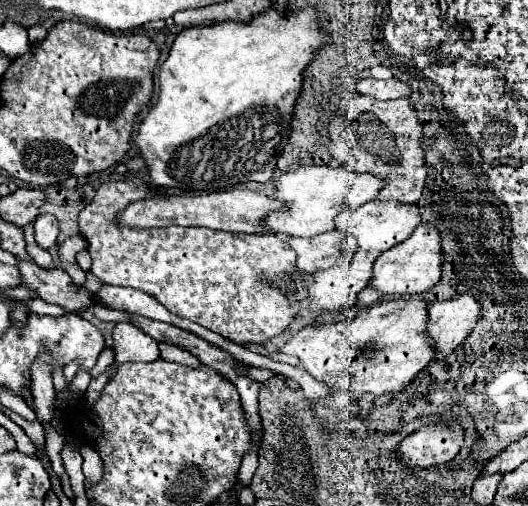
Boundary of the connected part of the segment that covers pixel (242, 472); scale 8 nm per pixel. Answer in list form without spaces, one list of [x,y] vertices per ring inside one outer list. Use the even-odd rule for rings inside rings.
[[[249,448],[249,452],[243,456],[243,462],[239,468],[239,480],[243,484],[249,484],[251,476],[255,474],[255,468],[257,468],[257,452],[253,448]]]

